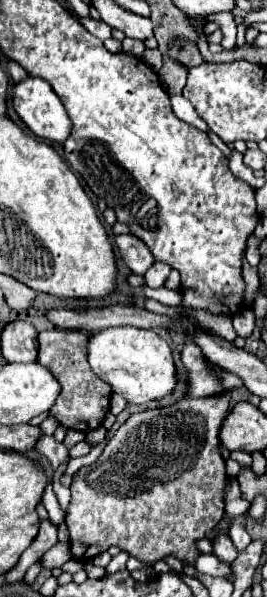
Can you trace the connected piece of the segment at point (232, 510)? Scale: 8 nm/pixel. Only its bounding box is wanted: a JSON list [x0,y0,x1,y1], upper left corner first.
[225,478,249,521]

